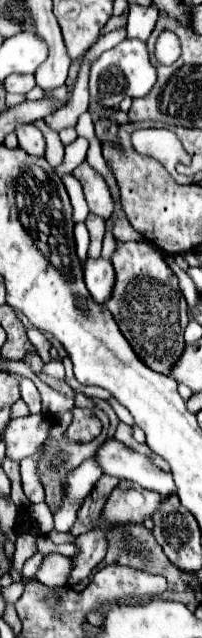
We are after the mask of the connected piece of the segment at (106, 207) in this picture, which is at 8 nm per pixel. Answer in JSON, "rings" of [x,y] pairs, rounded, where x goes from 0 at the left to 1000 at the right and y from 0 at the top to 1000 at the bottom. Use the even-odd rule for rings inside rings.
{"rings":[[[431,252],[381,259],[361,265],[361,274],[411,290],[411,303],[441,318],[441,331],[510,343],[540,343],[559,334],[559,312],[550,312],[550,299],[540,299],[540,290],[520,287],[520,281]]]}

